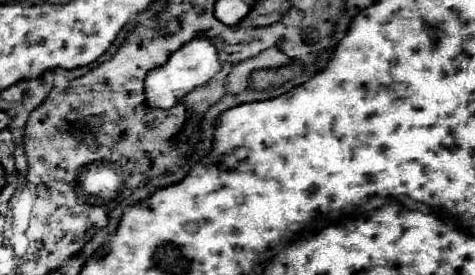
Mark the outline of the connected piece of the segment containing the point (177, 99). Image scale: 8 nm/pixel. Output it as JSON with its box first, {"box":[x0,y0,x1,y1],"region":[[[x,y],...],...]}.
{"box":[143,34,221,110],"region":[[[199,34],[197,38],[189,40],[189,44],[183,44],[179,50],[171,52],[163,66],[157,66],[153,68],[153,72],[147,72],[145,82],[143,82],[145,104],[149,108],[171,110],[177,104],[181,104],[189,92],[207,84],[219,70],[221,70],[221,62],[219,62],[219,52],[213,40],[207,34]]]}

